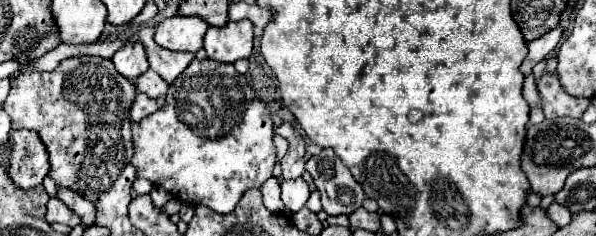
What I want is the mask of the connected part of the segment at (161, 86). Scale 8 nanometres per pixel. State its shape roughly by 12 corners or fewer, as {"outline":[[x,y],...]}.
{"outline":[[148,69],[136,89],[148,97],[166,95],[168,83]]}

